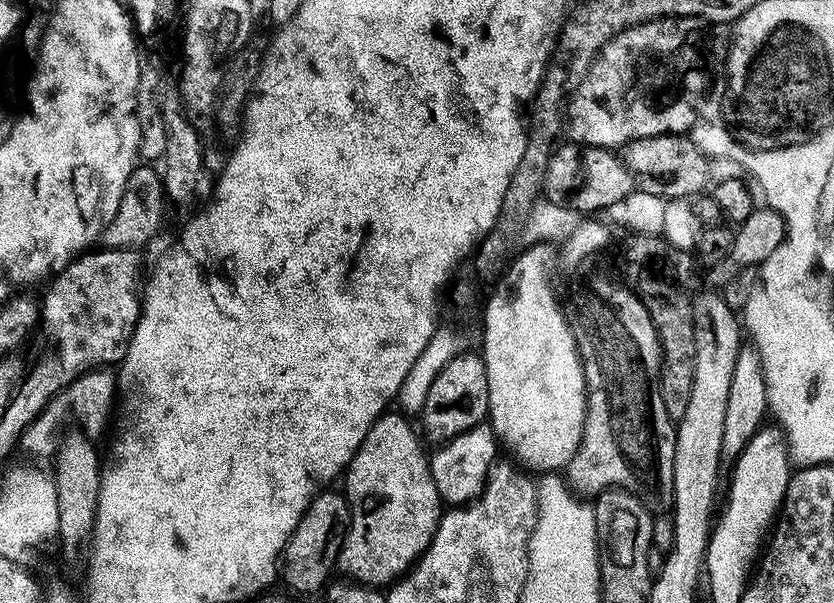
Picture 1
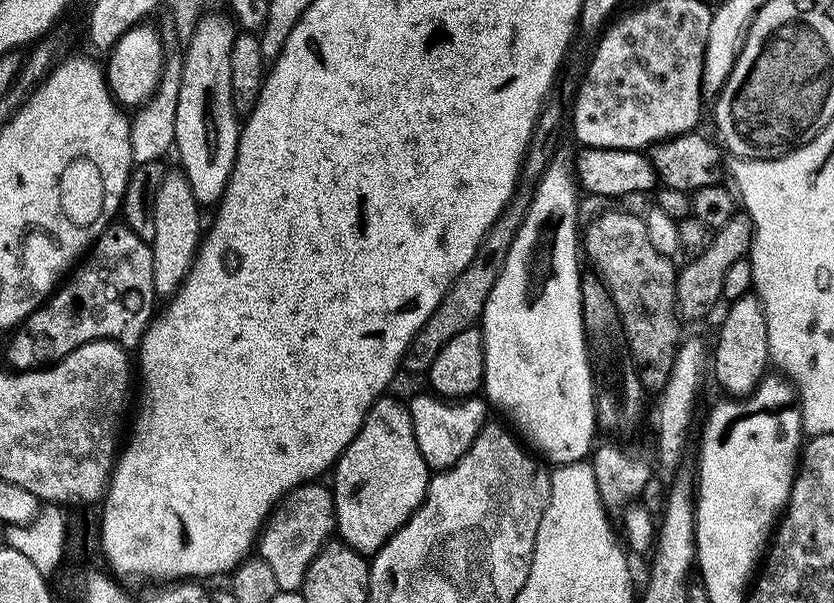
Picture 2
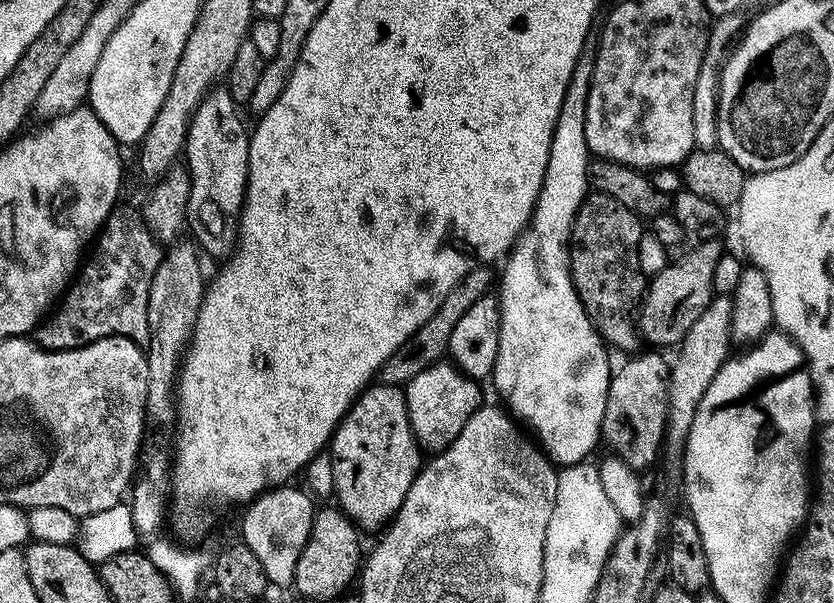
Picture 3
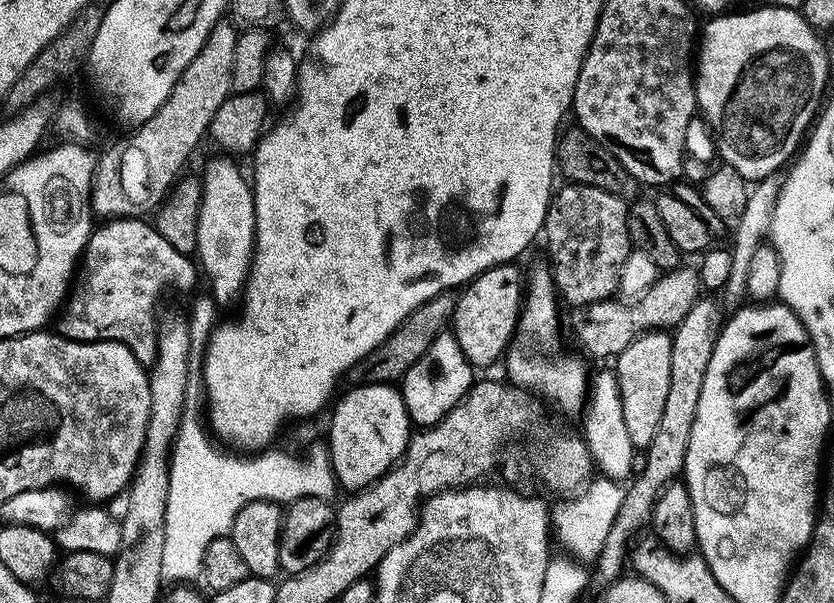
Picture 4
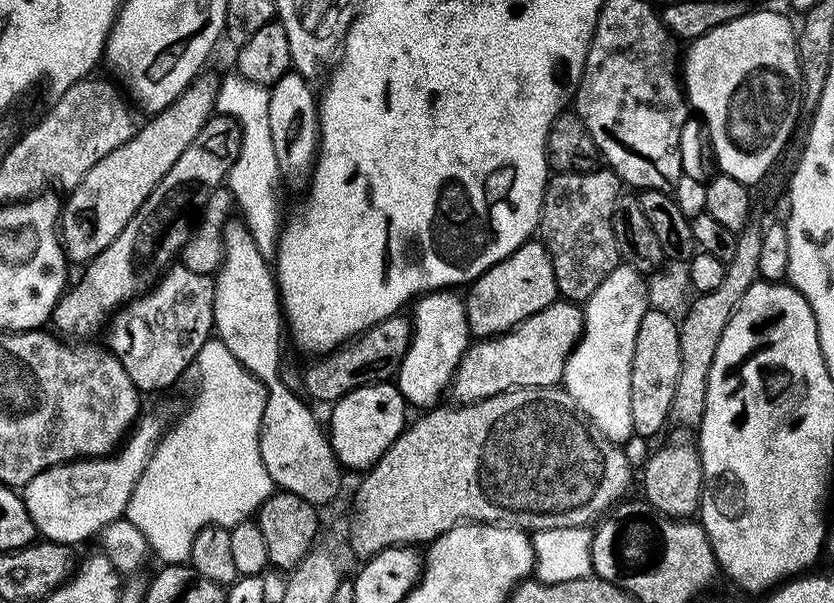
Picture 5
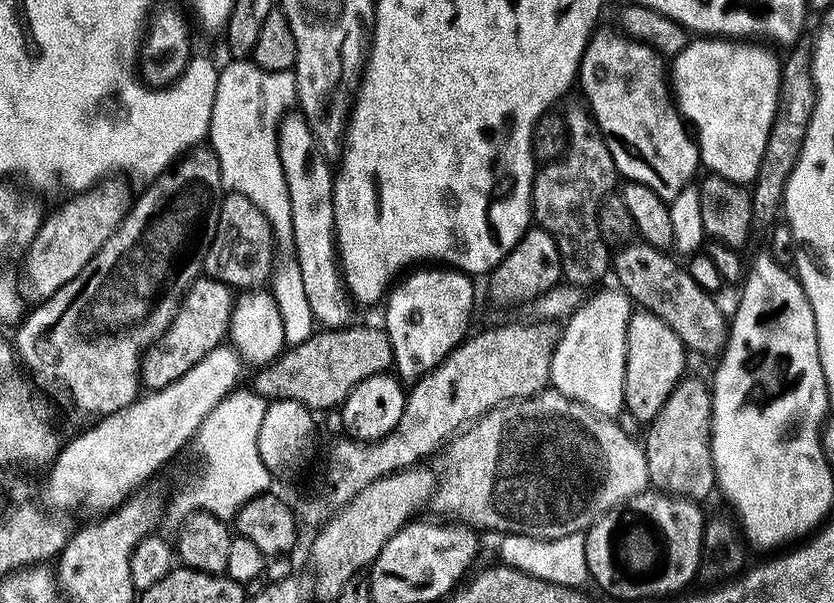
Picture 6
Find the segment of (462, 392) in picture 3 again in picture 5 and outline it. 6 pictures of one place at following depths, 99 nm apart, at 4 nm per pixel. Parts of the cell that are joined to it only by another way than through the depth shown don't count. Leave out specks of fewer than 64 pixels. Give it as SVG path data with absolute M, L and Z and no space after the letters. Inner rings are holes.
M437 290L426 292L415 301L416 309L410 312L412 321L412 341L400 363L400 370L394 377L394 383L400 389L405 401L412 404L416 410L428 410L441 403L440 395L445 395L446 389L451 385L452 376L462 362L464 352L470 343L468 330L468 305L463 295L455 296L452 290Z

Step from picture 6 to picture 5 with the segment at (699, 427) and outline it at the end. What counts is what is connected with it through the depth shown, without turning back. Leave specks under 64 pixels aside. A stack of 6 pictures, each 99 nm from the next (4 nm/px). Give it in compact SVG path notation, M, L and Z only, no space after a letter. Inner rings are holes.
M668 440L656 448L644 464L644 496L653 513L669 520L687 520L697 515L700 493L704 491L704 471L700 449L688 440ZM648 499L648 500L647 500ZM652 507L652 508L651 508Z

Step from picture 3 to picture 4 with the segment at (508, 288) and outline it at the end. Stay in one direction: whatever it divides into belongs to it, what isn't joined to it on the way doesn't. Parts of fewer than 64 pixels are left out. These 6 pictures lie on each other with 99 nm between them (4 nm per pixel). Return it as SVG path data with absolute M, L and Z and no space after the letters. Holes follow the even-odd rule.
M547 267L536 268L532 273L529 271L520 323L506 353L507 379L517 388L525 389L537 397L545 396L540 398L553 409L556 407L560 412L580 414L585 411L589 398L590 371L582 361L575 360L572 356L556 356L553 360L548 360L548 355L556 348L556 335L560 332L560 312L556 309L556 304L558 305L558 293L551 271Z

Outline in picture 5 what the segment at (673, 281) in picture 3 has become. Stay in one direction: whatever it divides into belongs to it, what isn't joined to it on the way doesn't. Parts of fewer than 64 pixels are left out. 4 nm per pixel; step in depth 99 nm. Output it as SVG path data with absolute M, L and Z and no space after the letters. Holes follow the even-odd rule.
M557 298L553 304L546 306L542 310L538 310L538 314L530 314L530 318L526 318L521 324L516 324L508 332L501 332L498 336L489 336L487 338L477 339L475 342L469 343L468 348L464 352L462 362L458 366L458 370L452 376L450 385L450 396L452 392L453 401L461 402L463 404L471 404L475 400L493 396L499 392L508 392L511 388L554 388L563 381L564 367L566 366L567 358L571 354L575 345L584 335L584 309L579 303Z

